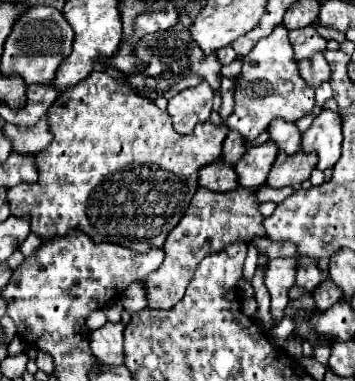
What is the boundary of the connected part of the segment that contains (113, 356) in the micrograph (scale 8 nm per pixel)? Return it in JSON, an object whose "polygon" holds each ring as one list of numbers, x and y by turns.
{"polygon":[[106,323,92,331,92,351,100,355,102,365,124,365,124,337,122,323]]}

